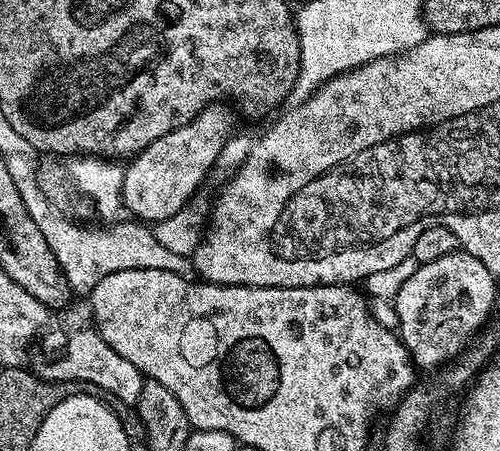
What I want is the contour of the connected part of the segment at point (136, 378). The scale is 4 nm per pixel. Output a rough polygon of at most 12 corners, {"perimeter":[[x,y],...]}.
{"perimeter":[[97,328],[54,337],[34,357],[43,381],[96,384],[137,406],[144,375]]}

